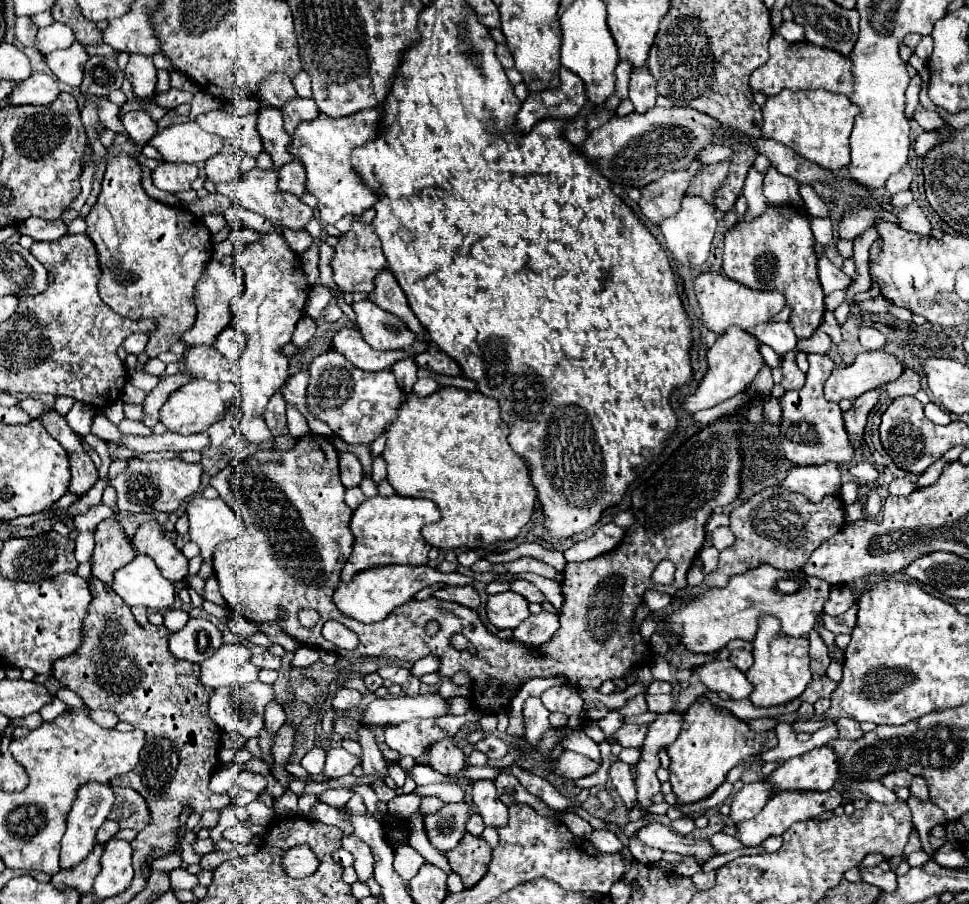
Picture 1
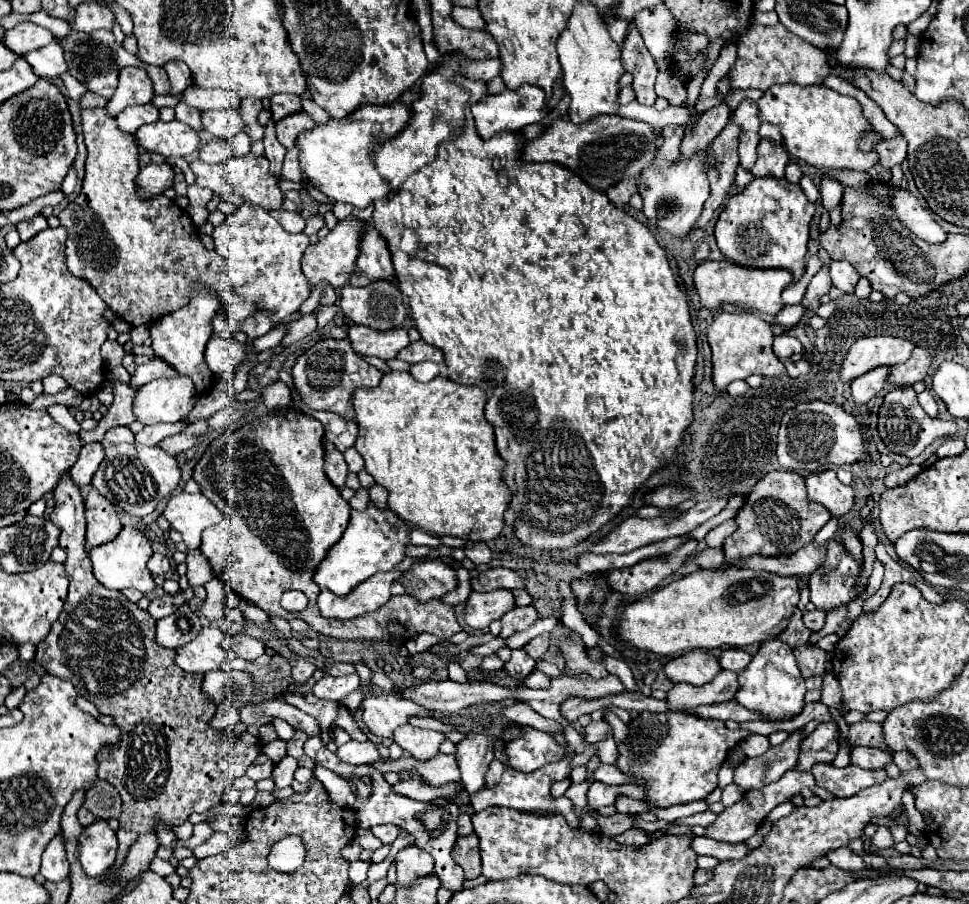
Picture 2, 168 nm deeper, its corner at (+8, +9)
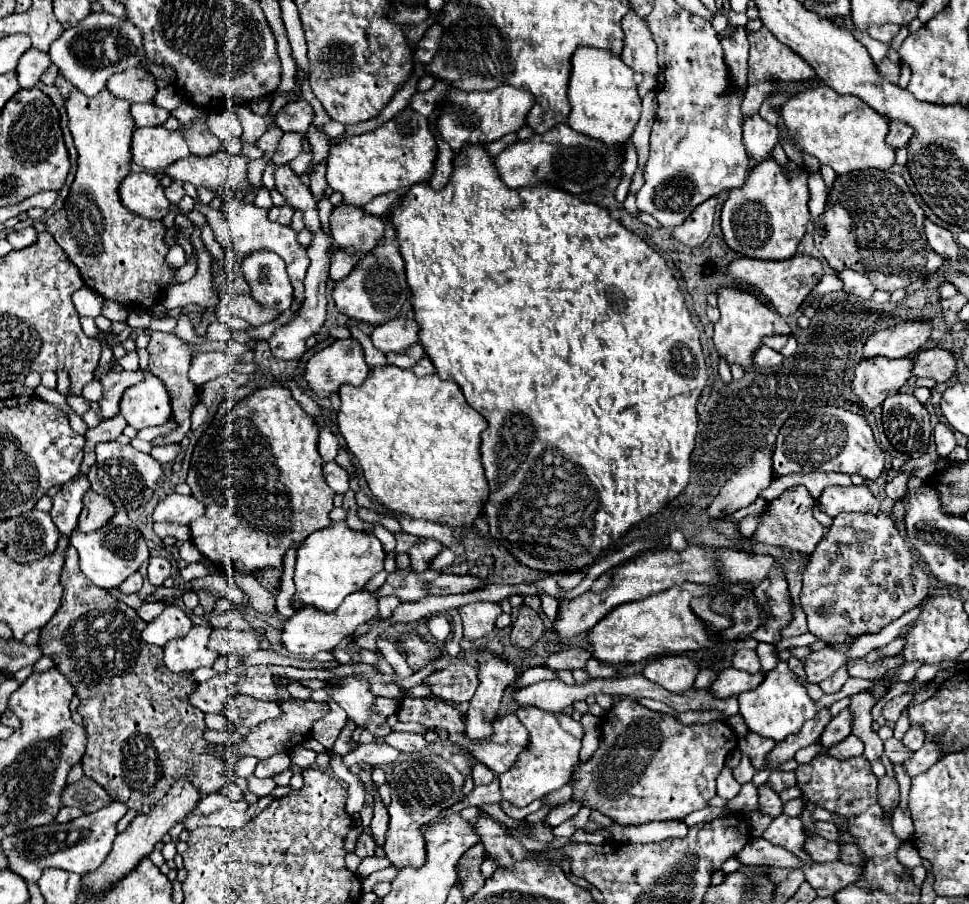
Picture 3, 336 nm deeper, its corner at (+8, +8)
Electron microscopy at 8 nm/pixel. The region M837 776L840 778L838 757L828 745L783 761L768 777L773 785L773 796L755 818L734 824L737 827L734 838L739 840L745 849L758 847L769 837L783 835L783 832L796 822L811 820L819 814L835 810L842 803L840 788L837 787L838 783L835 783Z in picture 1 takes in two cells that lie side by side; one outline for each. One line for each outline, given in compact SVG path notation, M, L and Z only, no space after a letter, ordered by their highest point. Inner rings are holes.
M823 745L780 763L768 777L776 792L790 790L827 791L837 786L839 761L837 754Z
M835 786L831 790L785 790L776 792L765 804L761 812L753 819L734 824L737 827L736 840L739 840L745 849L748 847L758 847L765 839L783 835L783 832L796 824L796 822L807 821L816 818L824 812L835 810L842 803L842 794L840 788Z

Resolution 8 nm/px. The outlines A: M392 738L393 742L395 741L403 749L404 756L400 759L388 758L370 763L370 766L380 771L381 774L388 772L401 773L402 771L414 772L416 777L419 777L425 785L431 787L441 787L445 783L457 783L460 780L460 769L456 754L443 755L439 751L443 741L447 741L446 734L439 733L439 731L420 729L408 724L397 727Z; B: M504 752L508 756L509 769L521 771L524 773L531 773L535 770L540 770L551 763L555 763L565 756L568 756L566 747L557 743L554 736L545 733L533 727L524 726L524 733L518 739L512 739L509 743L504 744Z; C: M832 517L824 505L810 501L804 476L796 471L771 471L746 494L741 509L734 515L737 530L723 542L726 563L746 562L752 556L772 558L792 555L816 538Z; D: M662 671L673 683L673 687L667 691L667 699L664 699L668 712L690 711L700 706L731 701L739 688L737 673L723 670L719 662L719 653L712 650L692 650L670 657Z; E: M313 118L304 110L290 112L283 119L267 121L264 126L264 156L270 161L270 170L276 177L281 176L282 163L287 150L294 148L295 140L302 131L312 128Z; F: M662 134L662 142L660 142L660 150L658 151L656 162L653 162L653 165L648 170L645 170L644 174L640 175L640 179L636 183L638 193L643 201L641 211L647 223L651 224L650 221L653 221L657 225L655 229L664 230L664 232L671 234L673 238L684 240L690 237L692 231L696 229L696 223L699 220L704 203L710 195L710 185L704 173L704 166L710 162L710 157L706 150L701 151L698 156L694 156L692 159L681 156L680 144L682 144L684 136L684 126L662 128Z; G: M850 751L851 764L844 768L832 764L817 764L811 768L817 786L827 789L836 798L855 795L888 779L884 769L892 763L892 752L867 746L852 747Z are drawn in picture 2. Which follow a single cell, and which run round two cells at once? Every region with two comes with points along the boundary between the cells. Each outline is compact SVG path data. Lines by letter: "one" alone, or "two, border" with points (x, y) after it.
A: two, border (404, 754), (408, 753), (422, 761), (439, 754)
B: one
C: one
D: two, border (722, 669), (709, 682), (700, 685), (684, 681), (673, 683)
E: two, border (276, 120), (276, 138), (287, 149)
F: one
G: two, border (851, 764), (857, 764), (863, 768), (881, 768), (883, 770)

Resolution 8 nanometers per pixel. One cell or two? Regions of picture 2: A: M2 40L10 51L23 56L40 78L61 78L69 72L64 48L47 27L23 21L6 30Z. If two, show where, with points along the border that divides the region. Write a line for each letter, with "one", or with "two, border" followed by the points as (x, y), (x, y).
A: two, border (55, 40), (38, 48), (21, 55)

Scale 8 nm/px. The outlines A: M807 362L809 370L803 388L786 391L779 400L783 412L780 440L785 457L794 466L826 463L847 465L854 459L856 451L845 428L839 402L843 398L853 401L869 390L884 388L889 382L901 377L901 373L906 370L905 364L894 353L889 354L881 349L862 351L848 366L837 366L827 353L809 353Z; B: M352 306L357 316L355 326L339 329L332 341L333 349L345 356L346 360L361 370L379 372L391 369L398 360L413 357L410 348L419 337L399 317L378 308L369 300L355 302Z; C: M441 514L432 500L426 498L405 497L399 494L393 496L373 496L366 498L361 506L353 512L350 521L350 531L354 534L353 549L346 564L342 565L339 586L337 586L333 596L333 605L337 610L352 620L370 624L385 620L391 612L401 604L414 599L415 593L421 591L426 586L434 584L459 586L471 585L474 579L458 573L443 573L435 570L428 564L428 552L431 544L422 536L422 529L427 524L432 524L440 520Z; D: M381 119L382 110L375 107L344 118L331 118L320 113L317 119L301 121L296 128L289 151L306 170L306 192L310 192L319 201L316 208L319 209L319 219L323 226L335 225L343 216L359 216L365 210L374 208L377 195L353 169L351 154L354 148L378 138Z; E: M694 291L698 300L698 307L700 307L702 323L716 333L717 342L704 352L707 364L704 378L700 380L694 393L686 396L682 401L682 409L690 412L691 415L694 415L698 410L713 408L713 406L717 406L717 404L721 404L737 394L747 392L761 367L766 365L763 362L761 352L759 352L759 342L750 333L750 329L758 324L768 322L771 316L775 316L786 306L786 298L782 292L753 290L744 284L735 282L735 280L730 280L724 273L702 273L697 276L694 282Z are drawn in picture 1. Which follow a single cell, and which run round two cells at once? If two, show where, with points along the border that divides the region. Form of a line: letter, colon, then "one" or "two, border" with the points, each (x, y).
A: two, border (835, 364), (823, 384), (823, 394), (827, 399), (838, 403)
B: two, border (355, 325), (363, 339), (374, 349), (409, 350)
C: two, border (426, 565), (389, 564), (371, 567), (359, 571), (347, 582), (341, 583)
D: one
E: two, border (749, 331), (732, 324), (717, 337)

